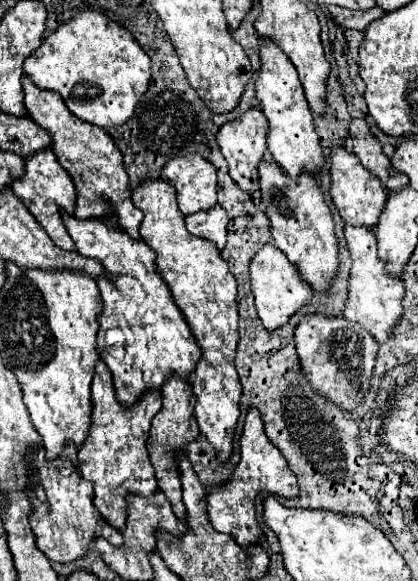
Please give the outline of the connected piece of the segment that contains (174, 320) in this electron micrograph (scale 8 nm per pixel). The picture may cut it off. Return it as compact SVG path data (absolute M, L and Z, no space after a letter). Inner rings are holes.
M111 214L101 220L63 216L63 222L77 252L99 260L107 272L111 272L111 280L115 280L115 284L111 284L111 280L99 280L103 316L99 316L101 328L97 342L101 358L113 374L117 400L123 406L133 406L145 392L161 390L165 380L173 374L187 380L195 372L203 352L179 306L173 304L167 282L157 274L155 252L143 240L131 240L121 228L117 228L115 216Z

